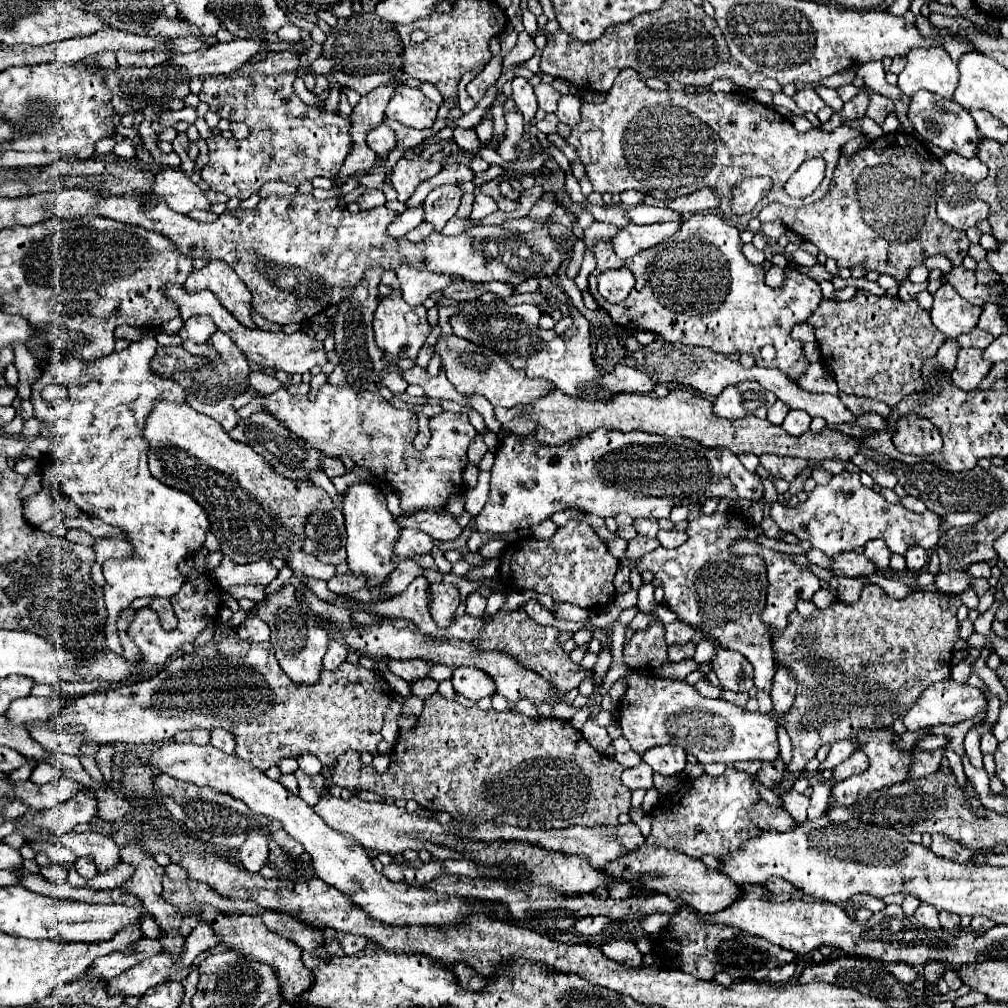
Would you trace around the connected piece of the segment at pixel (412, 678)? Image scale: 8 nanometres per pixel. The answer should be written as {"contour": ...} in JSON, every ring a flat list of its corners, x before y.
{"contour":[[391,659,389,661,389,669,399,675,401,679,405,679,407,683,417,683,423,677,429,675,429,663,425,659,407,659,407,661,397,661]]}

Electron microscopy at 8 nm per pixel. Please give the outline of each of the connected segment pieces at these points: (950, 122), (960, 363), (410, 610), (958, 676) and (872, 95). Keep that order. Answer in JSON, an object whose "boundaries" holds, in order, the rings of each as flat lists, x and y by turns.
{"boundaries":[[[919,91,911,95,911,103,907,107,907,119,911,121,913,129,927,141,933,143,945,151,955,151,963,157,975,157,975,147,979,143,979,133,973,123,973,117,969,111,965,111,959,103,949,101,945,97,939,97,935,93]],[[963,347,957,355,957,367,951,373,953,383,963,391,973,391,981,383,981,379,989,373,991,363,983,361,981,349]],[[419,575,401,595,387,601,379,601,375,605,365,603,359,605,357,609,381,613,383,617,391,619,409,619,415,623,417,631,427,637,449,637,447,629,439,629,427,611,427,589,429,589,429,579,425,575]],[[967,660,954,665,951,669,951,678,957,683,966,683,971,675,971,665,974,661]],[[863,87,867,93,869,93,869,109,867,109,867,117,875,119,879,125,883,123,885,115,887,113,893,113,895,111,895,103,887,97,883,97,881,93,873,91,871,87]]]}

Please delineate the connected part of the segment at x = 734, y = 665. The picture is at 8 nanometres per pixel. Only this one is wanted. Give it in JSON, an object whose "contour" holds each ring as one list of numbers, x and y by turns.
{"contour":[[719,649,711,665,723,689,747,693,753,687,753,665,741,653,735,653,731,649]]}

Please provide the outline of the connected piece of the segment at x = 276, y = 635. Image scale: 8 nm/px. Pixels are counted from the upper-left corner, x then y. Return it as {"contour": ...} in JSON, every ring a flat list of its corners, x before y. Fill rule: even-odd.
{"contour":[[285,585,281,591,271,593,263,603,257,603,255,609,249,613,259,615,271,627,269,643,273,645,275,657,283,671,297,683,315,683,319,679,321,659,327,651,329,635,327,629,319,623,319,619,309,611,309,607,299,605,295,599,295,587]]}

